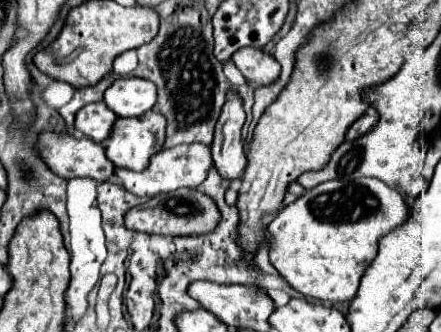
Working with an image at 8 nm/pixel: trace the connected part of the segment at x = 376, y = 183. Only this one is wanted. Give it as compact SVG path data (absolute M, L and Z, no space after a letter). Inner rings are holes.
M359 178L357 182L327 180L279 210L275 220L269 224L269 258L279 274L303 296L329 302L347 302L353 300L363 272L373 262L379 240L401 226L407 218L409 208L405 206L403 196L377 178Z

